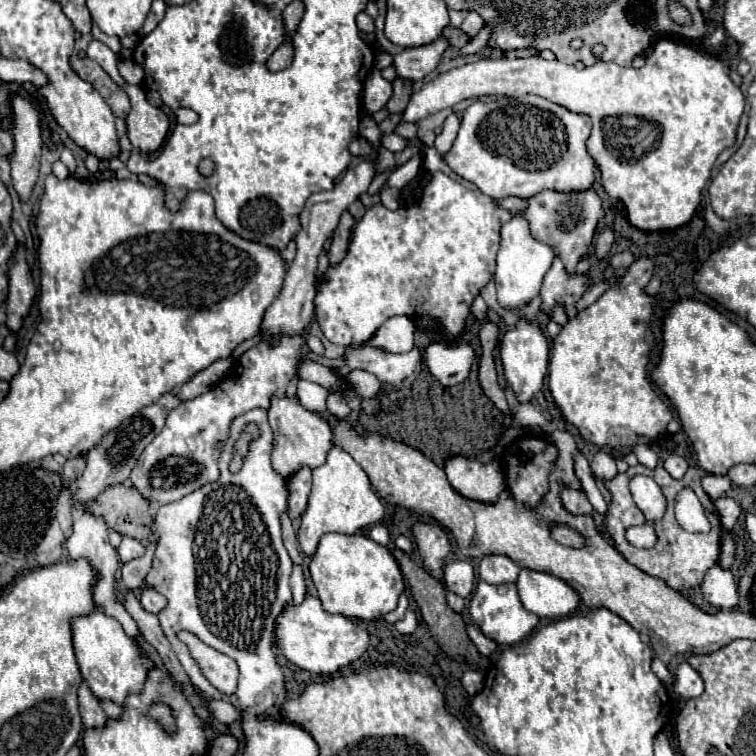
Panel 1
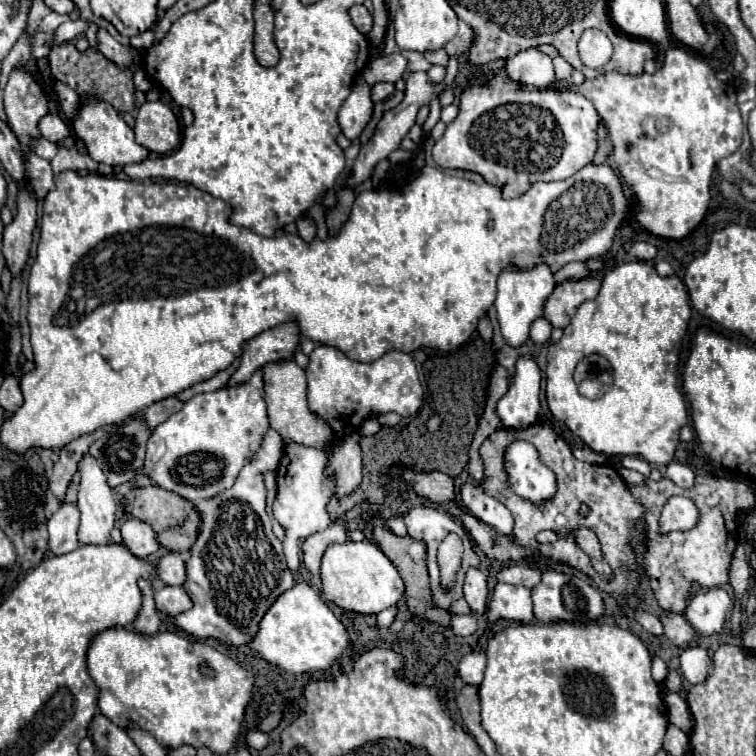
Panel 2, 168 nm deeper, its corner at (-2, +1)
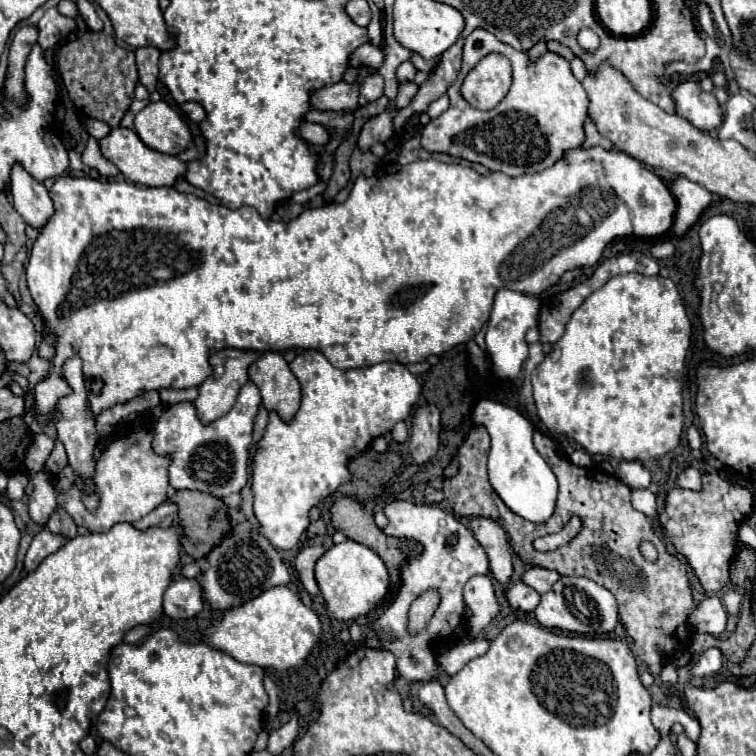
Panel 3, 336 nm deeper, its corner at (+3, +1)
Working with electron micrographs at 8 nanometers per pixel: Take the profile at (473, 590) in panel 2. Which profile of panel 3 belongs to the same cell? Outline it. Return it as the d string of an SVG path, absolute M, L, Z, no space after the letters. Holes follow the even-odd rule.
M475 575L467 581L465 603L473 611L473 617L469 619L469 633L471 637L477 637L479 631L499 613L493 583L487 575Z

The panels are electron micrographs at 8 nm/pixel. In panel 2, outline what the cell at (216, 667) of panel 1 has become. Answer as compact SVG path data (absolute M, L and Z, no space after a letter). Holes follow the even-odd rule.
M110 627L110 629L104 629L102 633L98 633L96 637L92 637L92 641L90 641L90 647L88 647L88 673L90 673L90 677L94 679L94 683L96 683L96 689L98 689L98 707L100 707L100 711L110 719L110 721L114 721L118 727L128 727L128 725L138 725L138 727L142 727L142 729L146 729L148 733L152 733L154 737L156 737L156 741L160 743L160 745L164 745L164 747L180 747L182 743L188 743L188 745L192 745L192 747L202 747L202 745L206 745L206 747L210 747L214 753L228 753L230 749L232 749L232 745L234 745L234 741L236 741L236 737L238 737L238 733L240 733L240 723L242 723L242 717L244 717L244 709L246 709L246 705L250 703L250 699L252 699L252 685L254 685L254 677L246 671L246 669L242 669L236 661L232 661L232 659L228 659L226 655L222 655L222 653L218 653L216 649L212 649L210 645L206 645L204 641L196 641L196 639L190 639L186 633L176 633L176 631L164 631L164 633L158 633L158 635L142 635L142 633L136 633L136 631L132 631L132 629L126 629L126 627ZM202 661L206 661L214 671L216 671L216 677L214 679L210 679L210 677L204 677L204 675L200 675L200 671L198 671L198 665L202 663Z

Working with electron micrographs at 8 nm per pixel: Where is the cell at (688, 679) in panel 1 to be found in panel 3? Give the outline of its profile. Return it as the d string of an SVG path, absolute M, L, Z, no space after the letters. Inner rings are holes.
M711 647L697 659L697 663L691 667L691 673L695 677L715 675L721 669L721 665L723 665L723 653L717 647Z

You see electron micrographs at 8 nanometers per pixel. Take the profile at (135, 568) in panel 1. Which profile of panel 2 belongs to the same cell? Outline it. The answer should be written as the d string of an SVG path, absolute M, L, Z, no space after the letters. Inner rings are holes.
M140 579L138 581L140 585L140 591L142 591L142 609L134 621L134 629L138 633L144 633L144 635L154 635L158 633L158 627L160 627L160 615L154 607L154 591L152 591L152 583L148 579Z

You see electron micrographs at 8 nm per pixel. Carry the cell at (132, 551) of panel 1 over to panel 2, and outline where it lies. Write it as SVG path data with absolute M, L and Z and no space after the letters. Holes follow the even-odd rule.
M138 519L124 521L120 531L122 531L122 543L124 543L124 547L134 557L146 559L146 557L150 557L152 553L156 553L160 549L160 545L158 545L150 525L146 525L146 523L138 521Z

